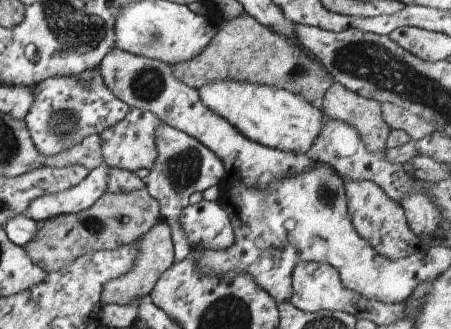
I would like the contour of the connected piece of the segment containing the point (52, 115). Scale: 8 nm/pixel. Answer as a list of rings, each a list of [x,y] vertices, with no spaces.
[[[98,70],[88,84],[83,83],[77,75],[50,77],[32,86],[31,90],[33,103],[23,121],[38,152],[47,157],[75,147],[87,136],[99,135],[105,128],[121,121],[130,110],[126,103],[110,92]]]

